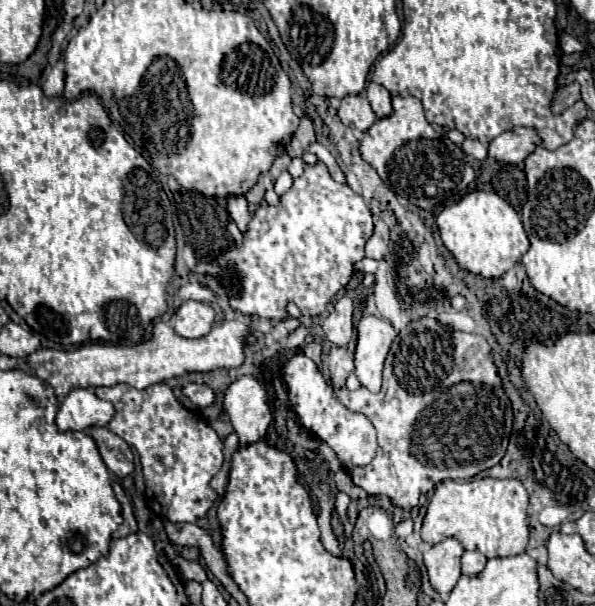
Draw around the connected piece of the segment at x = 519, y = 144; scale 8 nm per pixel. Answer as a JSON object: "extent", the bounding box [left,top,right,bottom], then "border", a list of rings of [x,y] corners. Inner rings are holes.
{"extent":[488,128,538,164],"border":[[[512,128],[490,142],[488,156],[496,162],[518,164],[536,148],[536,144],[538,144],[538,134],[534,130]]]}

